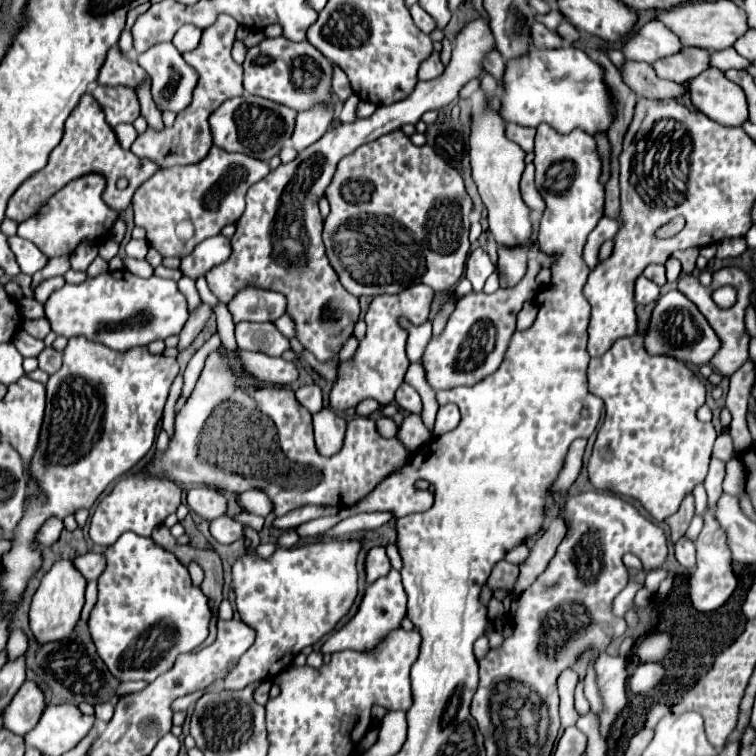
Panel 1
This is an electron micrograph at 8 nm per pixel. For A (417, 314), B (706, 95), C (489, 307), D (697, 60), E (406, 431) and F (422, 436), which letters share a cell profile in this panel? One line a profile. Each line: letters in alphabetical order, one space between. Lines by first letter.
A
B
C
D
E F

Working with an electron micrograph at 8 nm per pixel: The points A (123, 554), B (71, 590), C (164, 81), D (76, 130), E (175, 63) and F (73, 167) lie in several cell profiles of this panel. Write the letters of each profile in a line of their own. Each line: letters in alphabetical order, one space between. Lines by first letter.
A
B
C E
D F

